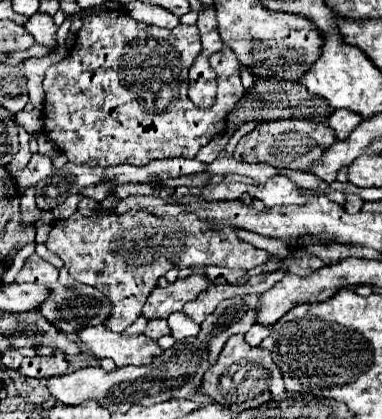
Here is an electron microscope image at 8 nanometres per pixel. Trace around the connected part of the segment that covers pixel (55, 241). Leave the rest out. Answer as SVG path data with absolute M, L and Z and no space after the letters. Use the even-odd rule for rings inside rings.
M144 209L122 215L98 211L90 217L76 211L72 217L54 223L46 247L64 261L64 267L76 281L92 285L108 297L112 315L108 315L104 325L118 333L140 317L142 305L154 291L158 279L174 267L220 265L248 271L256 265L264 265L268 259L266 251L242 243L232 227L208 231L204 219L196 215L156 217Z

